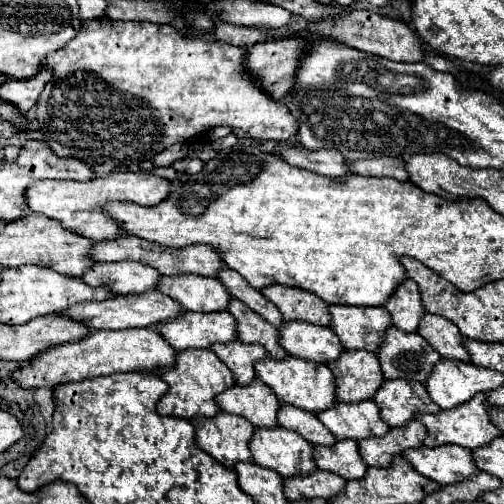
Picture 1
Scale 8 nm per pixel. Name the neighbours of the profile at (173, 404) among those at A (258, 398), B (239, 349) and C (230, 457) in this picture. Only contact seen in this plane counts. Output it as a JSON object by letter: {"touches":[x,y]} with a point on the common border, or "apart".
{"A":{"touches":[219,393]},"B":{"touches":[224,365]},"C":{"touches":[205,416]}}

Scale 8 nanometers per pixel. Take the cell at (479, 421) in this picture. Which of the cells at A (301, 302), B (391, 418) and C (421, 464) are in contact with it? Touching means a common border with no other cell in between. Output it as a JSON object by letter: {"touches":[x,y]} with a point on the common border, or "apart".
{"A":"apart","B":{"touches":[425,413]},"C":{"touches":[447,444]}}

